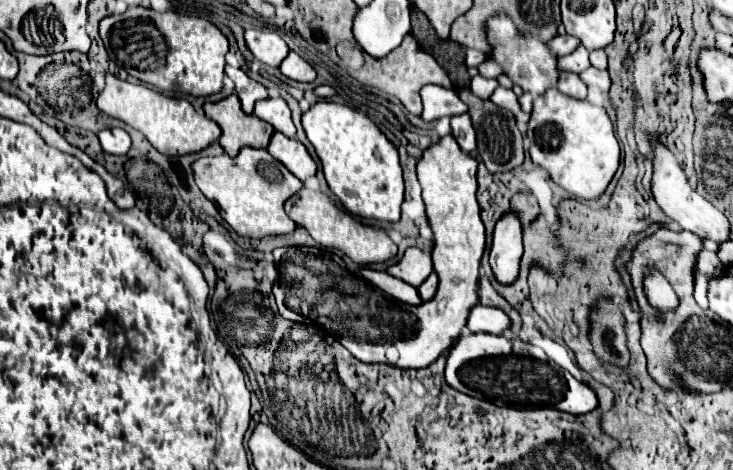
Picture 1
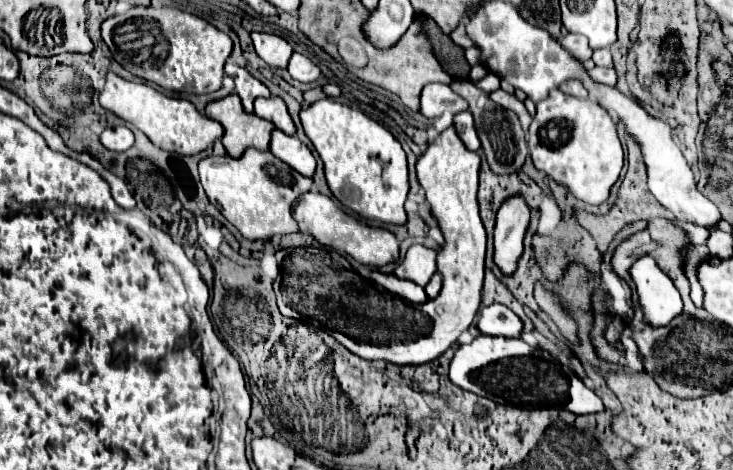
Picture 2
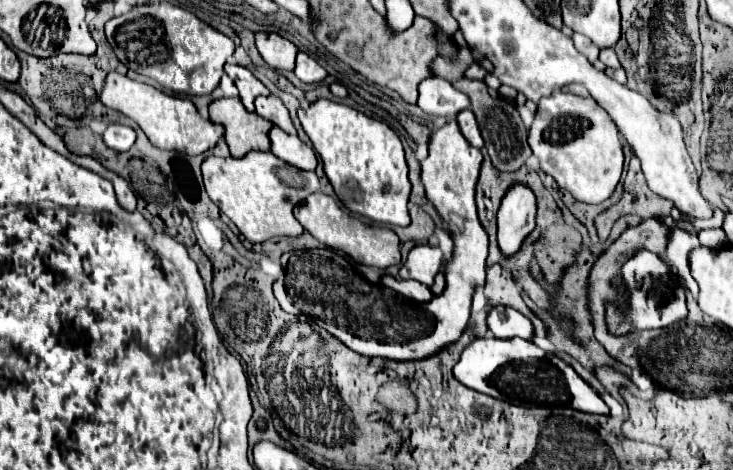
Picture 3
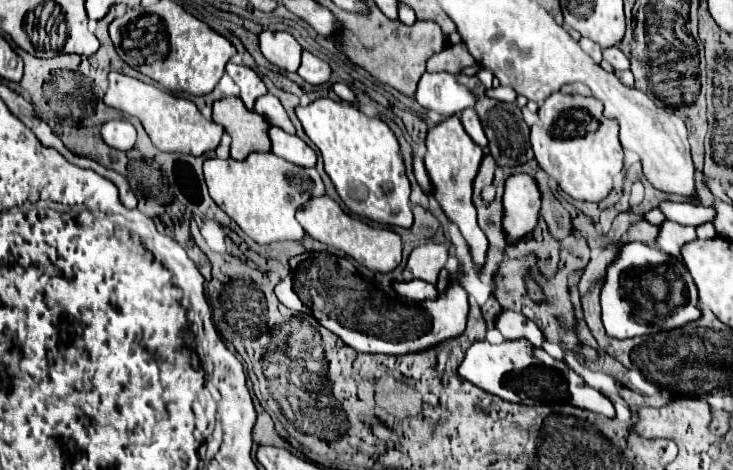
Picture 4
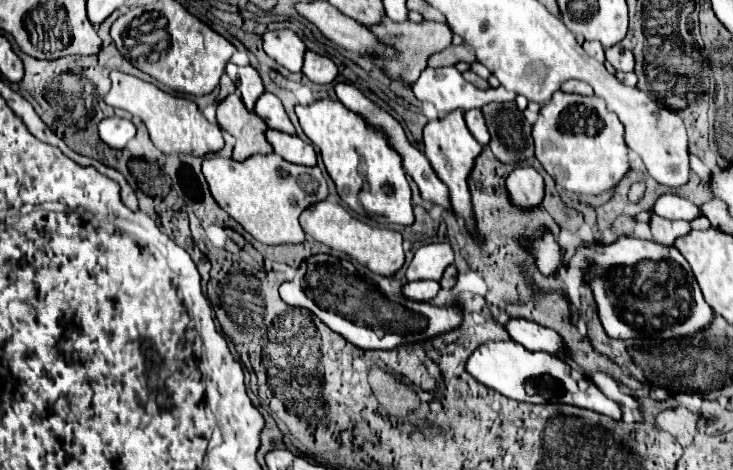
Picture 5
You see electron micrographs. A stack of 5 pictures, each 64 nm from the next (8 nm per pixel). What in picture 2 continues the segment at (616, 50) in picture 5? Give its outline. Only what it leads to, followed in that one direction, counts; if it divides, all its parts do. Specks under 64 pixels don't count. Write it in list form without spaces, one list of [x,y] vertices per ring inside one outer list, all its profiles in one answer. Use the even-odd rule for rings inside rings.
[[[600,48],[594,52],[594,58],[592,58],[598,66],[604,66],[604,68],[612,68],[614,62],[612,62],[612,54],[608,48]]]

